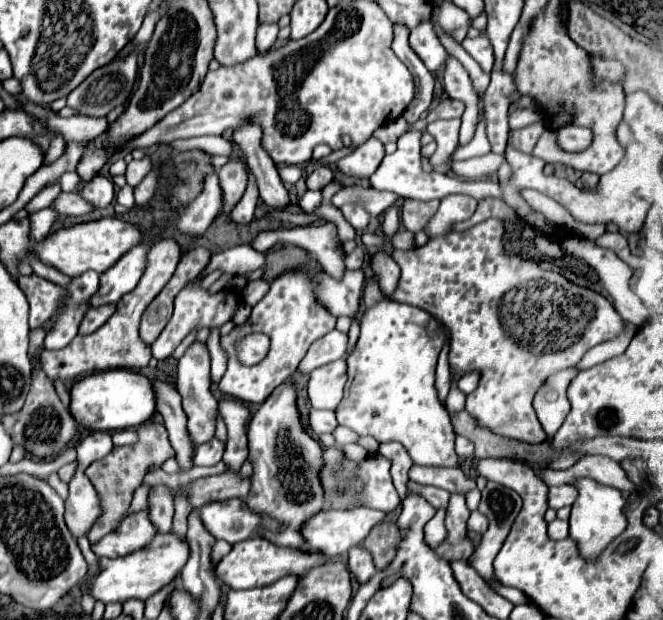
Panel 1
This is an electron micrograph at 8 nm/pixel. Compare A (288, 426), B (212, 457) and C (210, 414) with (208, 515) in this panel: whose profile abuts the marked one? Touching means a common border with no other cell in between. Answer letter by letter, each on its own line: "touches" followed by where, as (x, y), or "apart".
A: touches (269, 515)
B: apart
C: apart

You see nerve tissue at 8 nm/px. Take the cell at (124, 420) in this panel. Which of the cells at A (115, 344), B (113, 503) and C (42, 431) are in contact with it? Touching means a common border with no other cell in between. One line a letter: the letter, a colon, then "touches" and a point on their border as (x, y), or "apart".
A: touches (104, 370)
B: touches (146, 422)
C: touches (75, 422)

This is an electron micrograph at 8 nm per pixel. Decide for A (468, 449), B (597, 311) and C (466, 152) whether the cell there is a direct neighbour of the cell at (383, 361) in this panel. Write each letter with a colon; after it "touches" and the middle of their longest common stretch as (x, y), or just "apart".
A: touches (455, 448)
B: touches (414, 306)
C: apart

